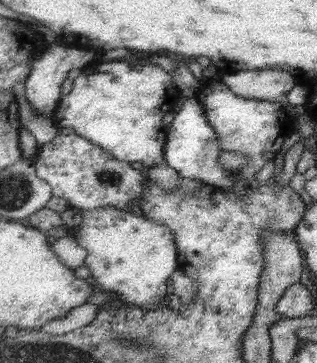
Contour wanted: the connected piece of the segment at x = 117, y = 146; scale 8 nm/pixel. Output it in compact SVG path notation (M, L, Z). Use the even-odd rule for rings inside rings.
M121 60L99 61L91 68L74 74L74 87L63 96L53 118L60 128L73 128L76 134L101 146L118 160L140 162L152 167L165 160L169 125L164 125L164 116L175 110L176 101L181 96L182 92L175 85L172 74L158 65L130 65Z

